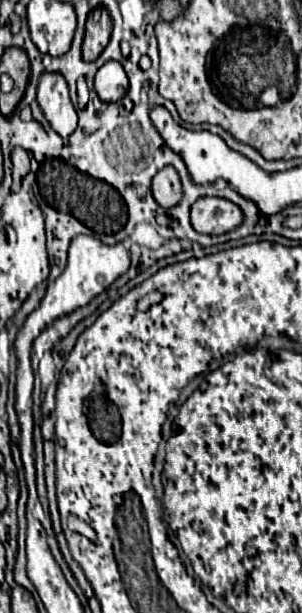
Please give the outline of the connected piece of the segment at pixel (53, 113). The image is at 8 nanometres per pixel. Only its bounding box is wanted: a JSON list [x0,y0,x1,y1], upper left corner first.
[38,72,78,138]

